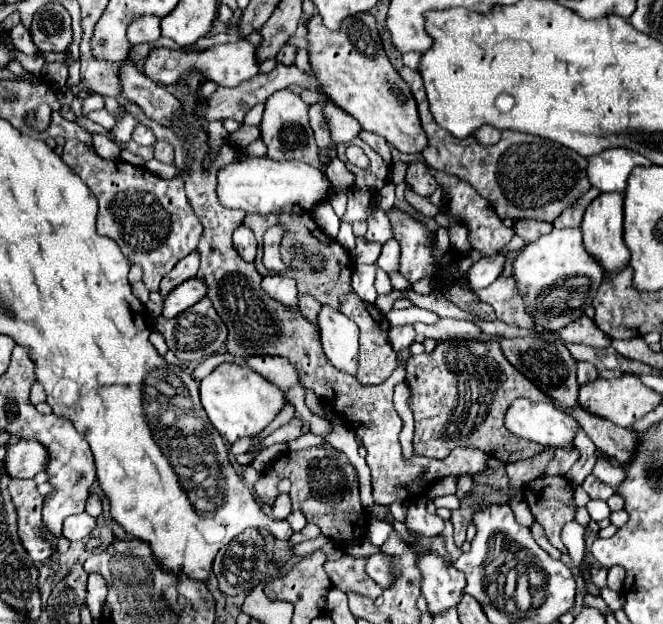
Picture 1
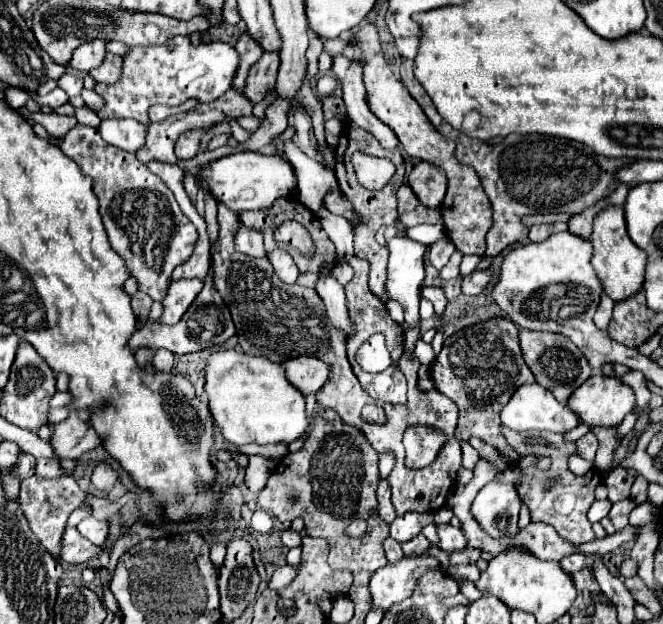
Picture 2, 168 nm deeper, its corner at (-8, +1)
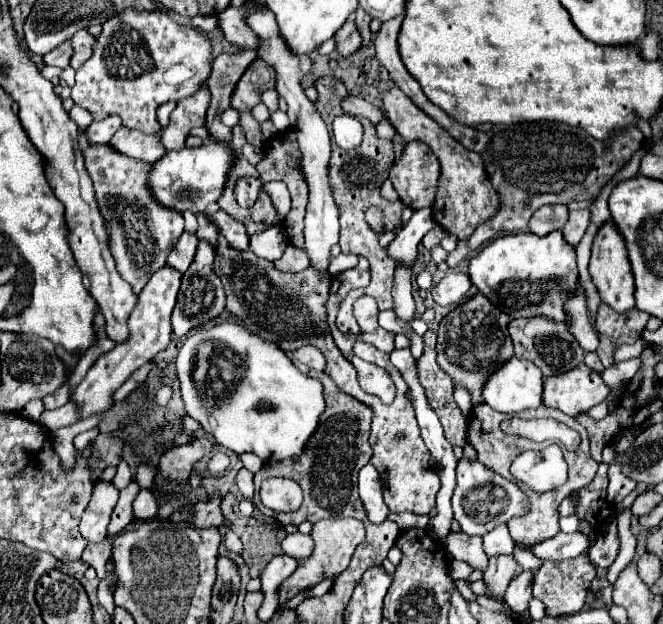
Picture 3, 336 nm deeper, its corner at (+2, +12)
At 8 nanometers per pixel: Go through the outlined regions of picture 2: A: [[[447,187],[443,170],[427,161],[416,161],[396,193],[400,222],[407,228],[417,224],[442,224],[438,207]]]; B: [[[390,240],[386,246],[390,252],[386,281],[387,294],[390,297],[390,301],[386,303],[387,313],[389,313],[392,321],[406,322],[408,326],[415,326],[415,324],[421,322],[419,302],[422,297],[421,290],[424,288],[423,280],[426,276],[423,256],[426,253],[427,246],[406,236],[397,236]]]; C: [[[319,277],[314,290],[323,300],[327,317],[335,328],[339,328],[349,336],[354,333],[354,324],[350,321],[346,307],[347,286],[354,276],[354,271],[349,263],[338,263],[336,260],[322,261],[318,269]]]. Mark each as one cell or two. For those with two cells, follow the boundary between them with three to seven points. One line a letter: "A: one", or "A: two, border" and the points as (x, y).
A: two, border (405, 180), (412, 193), (423, 204), (437, 209)
B: two, border (390, 300), (396, 300), (402, 307), (404, 321)
C: two, border (337, 262), (330, 272), (343, 287)

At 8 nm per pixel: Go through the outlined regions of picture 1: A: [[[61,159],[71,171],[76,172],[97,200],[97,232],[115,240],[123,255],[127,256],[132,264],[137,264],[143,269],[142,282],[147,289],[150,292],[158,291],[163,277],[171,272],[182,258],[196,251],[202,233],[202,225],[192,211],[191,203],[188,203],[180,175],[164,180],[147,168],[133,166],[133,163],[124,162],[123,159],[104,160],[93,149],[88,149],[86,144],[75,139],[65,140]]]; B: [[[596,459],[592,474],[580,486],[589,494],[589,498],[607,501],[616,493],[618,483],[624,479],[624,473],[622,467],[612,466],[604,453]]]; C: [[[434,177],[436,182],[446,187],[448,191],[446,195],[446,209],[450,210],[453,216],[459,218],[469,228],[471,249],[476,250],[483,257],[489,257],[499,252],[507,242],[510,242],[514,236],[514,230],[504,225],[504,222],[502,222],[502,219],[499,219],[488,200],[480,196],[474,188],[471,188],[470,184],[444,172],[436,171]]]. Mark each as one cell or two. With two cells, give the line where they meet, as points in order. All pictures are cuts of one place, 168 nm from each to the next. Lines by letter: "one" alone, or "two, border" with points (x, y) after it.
A: one
B: two, border (592, 475), (605, 481), (615, 489)
C: one

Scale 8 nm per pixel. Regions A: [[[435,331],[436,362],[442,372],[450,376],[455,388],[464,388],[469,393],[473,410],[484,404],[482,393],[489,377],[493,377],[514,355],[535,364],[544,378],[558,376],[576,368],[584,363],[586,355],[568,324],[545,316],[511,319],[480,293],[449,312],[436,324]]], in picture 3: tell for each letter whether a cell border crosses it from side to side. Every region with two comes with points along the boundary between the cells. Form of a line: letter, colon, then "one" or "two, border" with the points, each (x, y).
A: two, border (511, 319), (508, 322), (507, 331), (514, 354)

